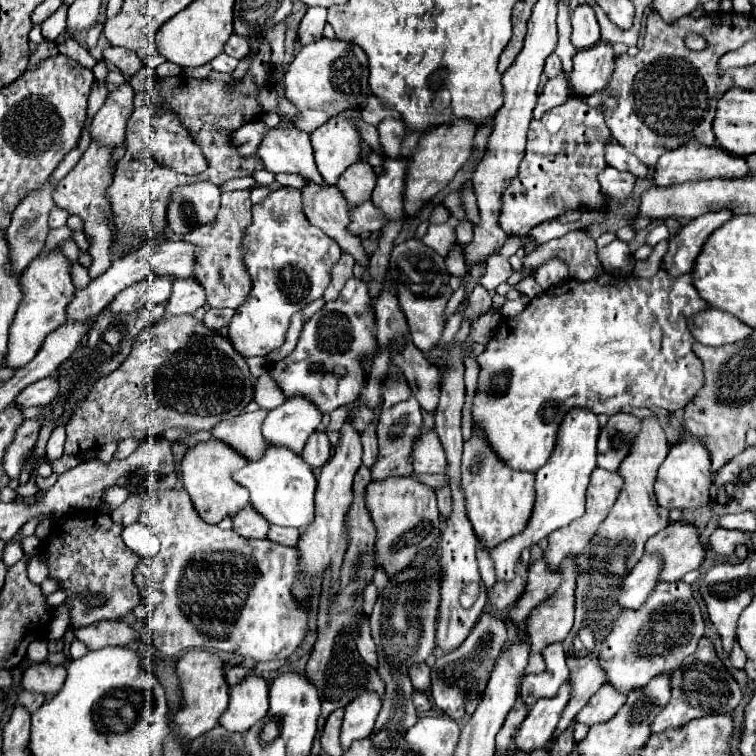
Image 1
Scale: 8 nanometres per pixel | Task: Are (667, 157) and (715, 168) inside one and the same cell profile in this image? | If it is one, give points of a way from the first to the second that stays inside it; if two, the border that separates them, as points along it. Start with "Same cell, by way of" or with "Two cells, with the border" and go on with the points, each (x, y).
Same cell, by way of (691, 163)

